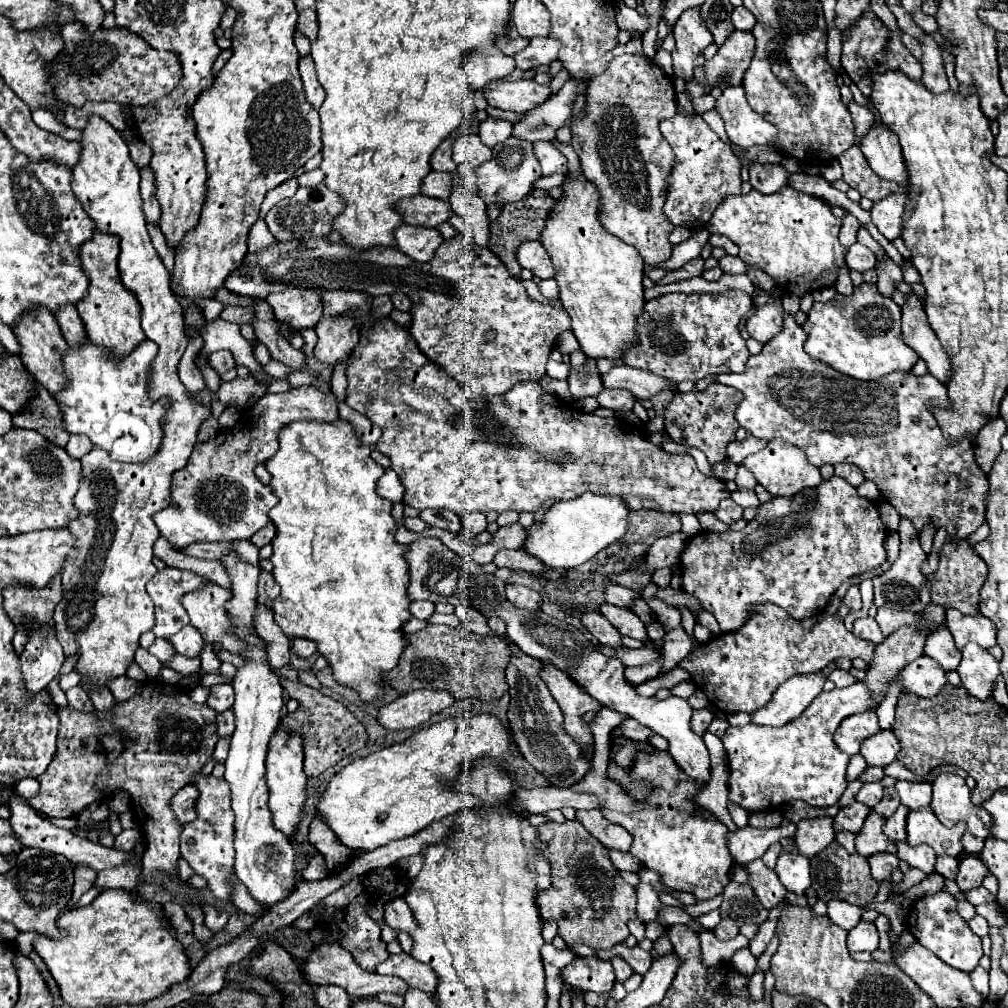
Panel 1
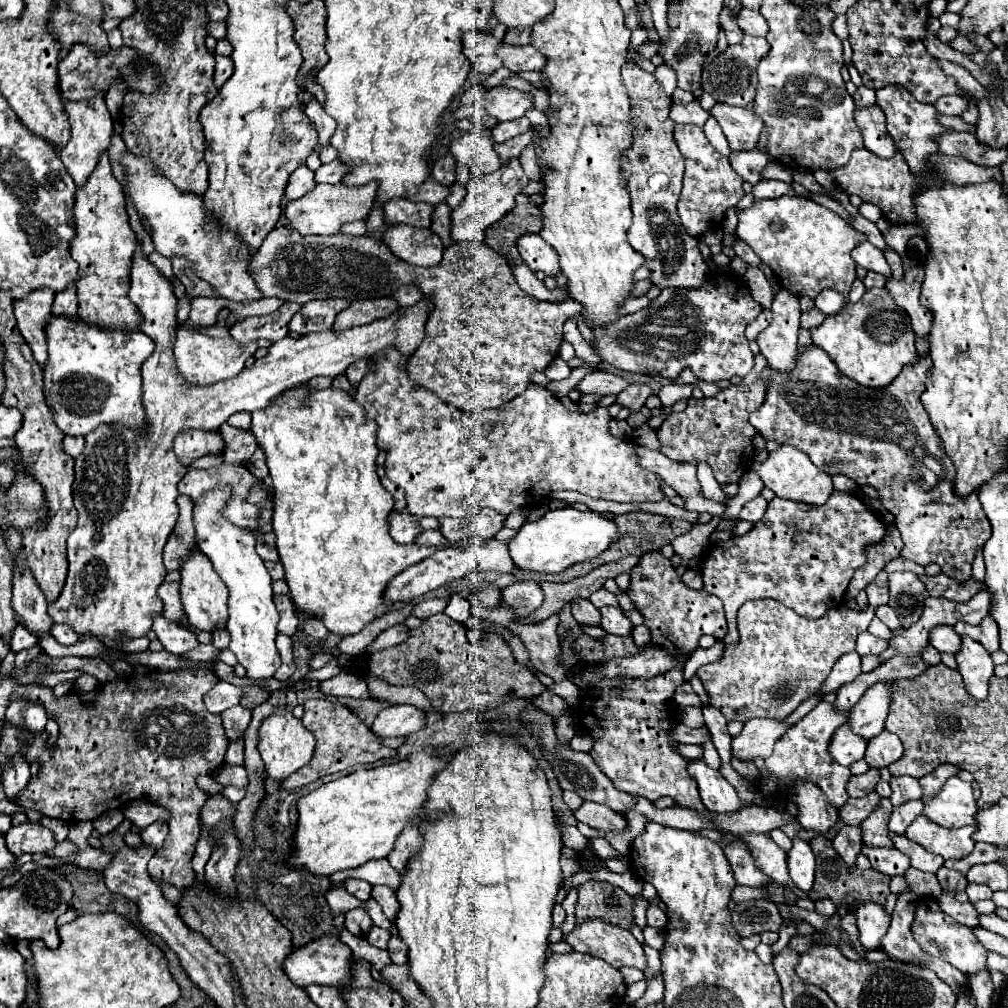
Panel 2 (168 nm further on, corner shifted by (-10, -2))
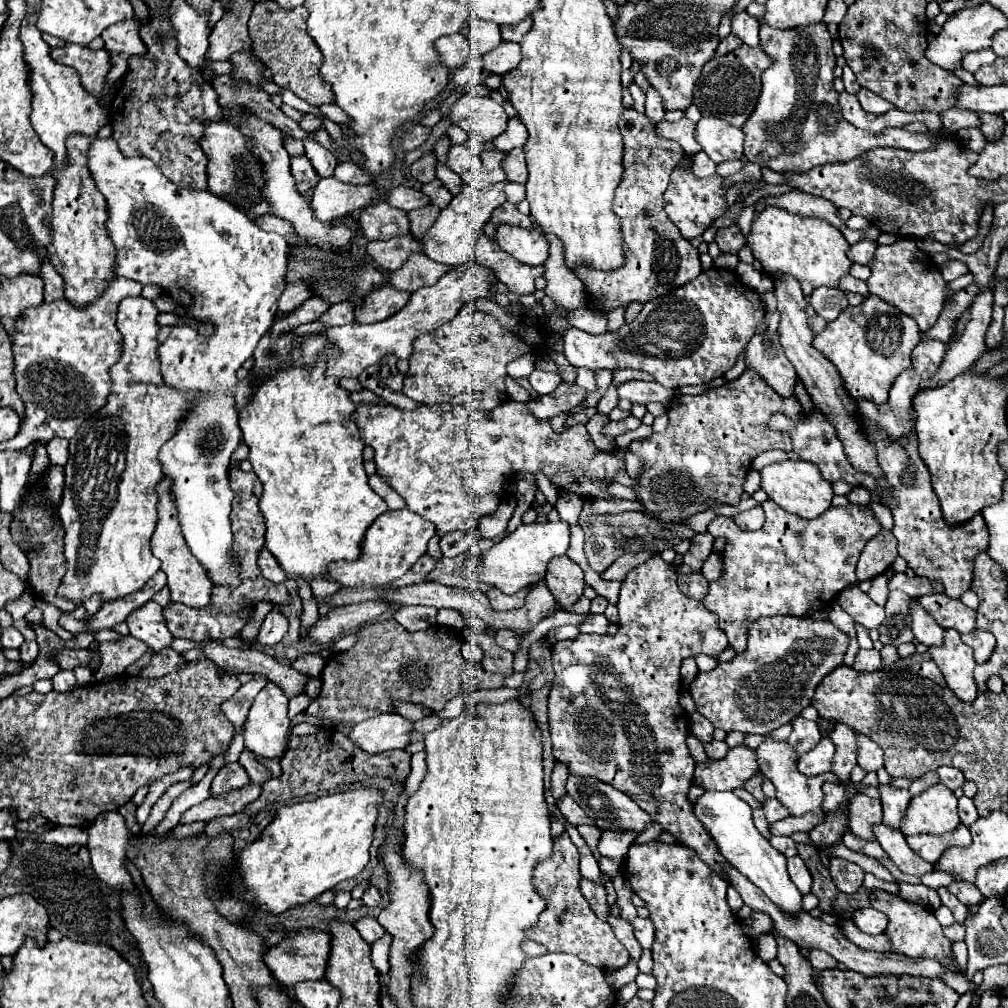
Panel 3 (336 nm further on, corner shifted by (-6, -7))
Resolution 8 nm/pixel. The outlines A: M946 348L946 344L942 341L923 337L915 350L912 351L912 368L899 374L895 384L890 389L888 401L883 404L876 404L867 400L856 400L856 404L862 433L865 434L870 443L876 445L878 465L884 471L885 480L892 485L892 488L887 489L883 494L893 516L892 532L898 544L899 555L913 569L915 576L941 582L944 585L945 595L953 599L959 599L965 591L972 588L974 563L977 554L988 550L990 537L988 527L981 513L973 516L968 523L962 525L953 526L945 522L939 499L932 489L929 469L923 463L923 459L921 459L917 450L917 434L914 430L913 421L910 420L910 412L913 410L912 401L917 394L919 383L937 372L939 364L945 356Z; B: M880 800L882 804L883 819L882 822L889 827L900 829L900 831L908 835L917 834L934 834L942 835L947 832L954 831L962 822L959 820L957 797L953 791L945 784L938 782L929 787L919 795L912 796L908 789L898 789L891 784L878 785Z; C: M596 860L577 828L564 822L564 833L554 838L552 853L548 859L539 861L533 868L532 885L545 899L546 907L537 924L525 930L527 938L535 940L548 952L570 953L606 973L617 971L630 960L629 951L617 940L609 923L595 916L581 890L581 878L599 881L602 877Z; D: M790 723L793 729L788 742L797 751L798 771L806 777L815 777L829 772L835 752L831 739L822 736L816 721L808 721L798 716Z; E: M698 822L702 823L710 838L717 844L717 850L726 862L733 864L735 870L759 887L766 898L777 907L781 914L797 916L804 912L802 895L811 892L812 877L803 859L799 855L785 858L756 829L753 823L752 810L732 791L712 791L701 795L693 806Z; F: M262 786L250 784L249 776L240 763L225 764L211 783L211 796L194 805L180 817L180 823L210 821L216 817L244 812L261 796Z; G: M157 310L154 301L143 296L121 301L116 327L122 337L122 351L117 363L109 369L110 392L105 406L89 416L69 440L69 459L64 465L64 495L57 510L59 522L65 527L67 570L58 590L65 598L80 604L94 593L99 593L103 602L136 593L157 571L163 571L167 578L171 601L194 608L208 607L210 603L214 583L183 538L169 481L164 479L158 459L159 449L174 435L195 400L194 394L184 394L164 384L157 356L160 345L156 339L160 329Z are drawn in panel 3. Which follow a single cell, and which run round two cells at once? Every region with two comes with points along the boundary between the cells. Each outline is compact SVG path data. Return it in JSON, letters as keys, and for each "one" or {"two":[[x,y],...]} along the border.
{"A":"one","B":{"two":[[912,796],[905,807],[904,814],[899,823],[900,828]]},"C":{"two":[[564,832],[578,849],[578,871],[582,877]]},"D":{"two":[[822,736],[814,746],[798,756]]},"E":{"two":[[787,859],[786,870],[788,877],[802,894]]},"F":{"two":[[250,785],[245,785],[219,796],[211,796]]},"G":{"two":[[163,478],[155,485],[157,520],[149,542],[150,550],[160,562],[160,570]]}}

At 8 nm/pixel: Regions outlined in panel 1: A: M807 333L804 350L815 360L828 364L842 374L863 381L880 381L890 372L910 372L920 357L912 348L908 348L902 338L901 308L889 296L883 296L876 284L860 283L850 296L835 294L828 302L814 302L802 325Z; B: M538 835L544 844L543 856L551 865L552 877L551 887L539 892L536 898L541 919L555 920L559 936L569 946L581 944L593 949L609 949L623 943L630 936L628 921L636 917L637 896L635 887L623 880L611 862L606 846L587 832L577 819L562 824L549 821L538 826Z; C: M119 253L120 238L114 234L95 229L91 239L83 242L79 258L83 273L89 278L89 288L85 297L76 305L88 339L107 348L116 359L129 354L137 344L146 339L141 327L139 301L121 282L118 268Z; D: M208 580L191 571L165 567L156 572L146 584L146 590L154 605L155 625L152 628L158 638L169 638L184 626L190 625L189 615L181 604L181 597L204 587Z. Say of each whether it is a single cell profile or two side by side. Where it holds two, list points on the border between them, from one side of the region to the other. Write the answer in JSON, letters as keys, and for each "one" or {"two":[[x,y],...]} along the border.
{"A":"one","B":"one","C":"one","D":"one"}

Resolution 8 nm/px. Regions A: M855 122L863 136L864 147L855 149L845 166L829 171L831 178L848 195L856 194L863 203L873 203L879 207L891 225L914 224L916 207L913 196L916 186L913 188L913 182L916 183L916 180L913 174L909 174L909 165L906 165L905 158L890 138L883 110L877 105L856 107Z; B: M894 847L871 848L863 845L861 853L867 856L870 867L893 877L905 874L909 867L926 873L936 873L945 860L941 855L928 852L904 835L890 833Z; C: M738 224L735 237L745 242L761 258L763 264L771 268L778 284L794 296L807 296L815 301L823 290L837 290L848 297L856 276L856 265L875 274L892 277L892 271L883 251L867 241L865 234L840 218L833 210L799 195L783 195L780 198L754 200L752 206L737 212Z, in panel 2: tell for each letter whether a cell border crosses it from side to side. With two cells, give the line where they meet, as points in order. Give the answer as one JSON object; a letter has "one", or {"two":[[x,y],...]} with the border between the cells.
{"A":{"two":[[864,147],[882,158],[891,158],[897,150]]},"B":{"two":[[894,847],[909,859],[910,866]]},"C":{"two":[[866,241],[859,243],[851,251],[850,257],[856,264]]}}

